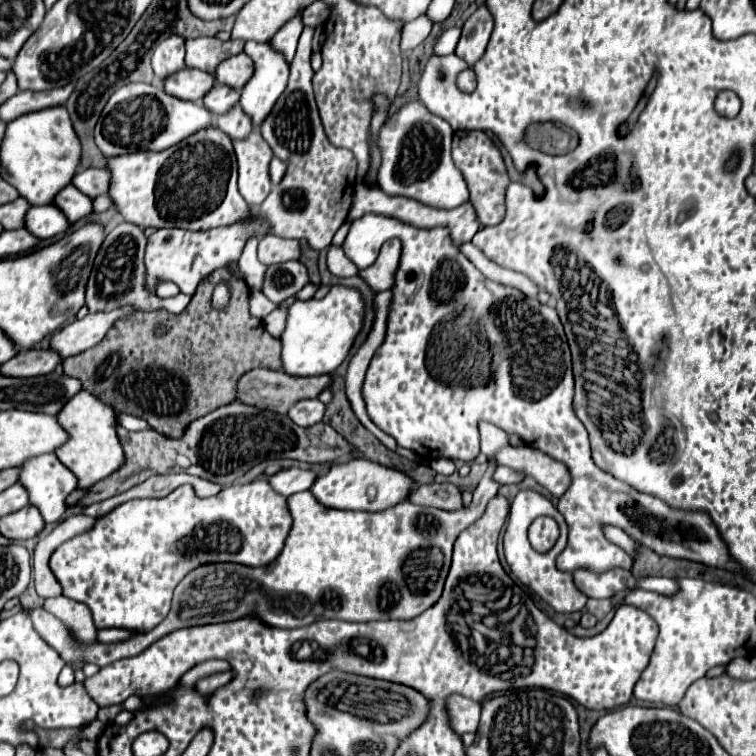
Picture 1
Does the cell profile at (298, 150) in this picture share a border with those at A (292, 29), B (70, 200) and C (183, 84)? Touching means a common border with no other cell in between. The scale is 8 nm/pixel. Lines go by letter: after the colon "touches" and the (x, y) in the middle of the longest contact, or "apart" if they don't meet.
A: touches (297, 44)
B: apart
C: apart

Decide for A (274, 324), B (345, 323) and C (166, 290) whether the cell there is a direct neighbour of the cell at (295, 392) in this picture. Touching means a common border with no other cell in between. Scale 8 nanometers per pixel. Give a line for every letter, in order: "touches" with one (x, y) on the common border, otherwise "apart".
A: apart
B: touches (302, 377)
C: apart

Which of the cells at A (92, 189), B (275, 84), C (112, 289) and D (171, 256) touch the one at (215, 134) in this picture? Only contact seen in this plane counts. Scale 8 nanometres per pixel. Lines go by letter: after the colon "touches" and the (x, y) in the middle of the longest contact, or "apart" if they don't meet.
A: touches (108, 179)
B: apart
C: touches (139, 226)
D: touches (206, 230)

